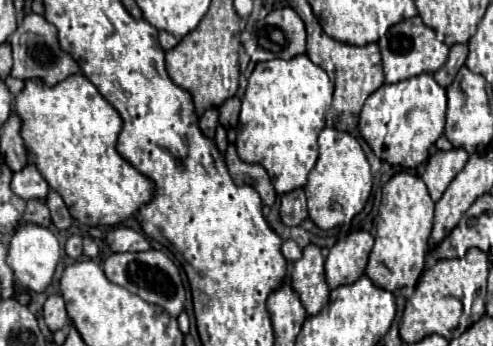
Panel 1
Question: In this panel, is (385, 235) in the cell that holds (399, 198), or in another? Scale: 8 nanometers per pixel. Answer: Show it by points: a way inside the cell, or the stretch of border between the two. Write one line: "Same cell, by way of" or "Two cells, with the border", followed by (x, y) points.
Same cell, by way of (385, 213)

